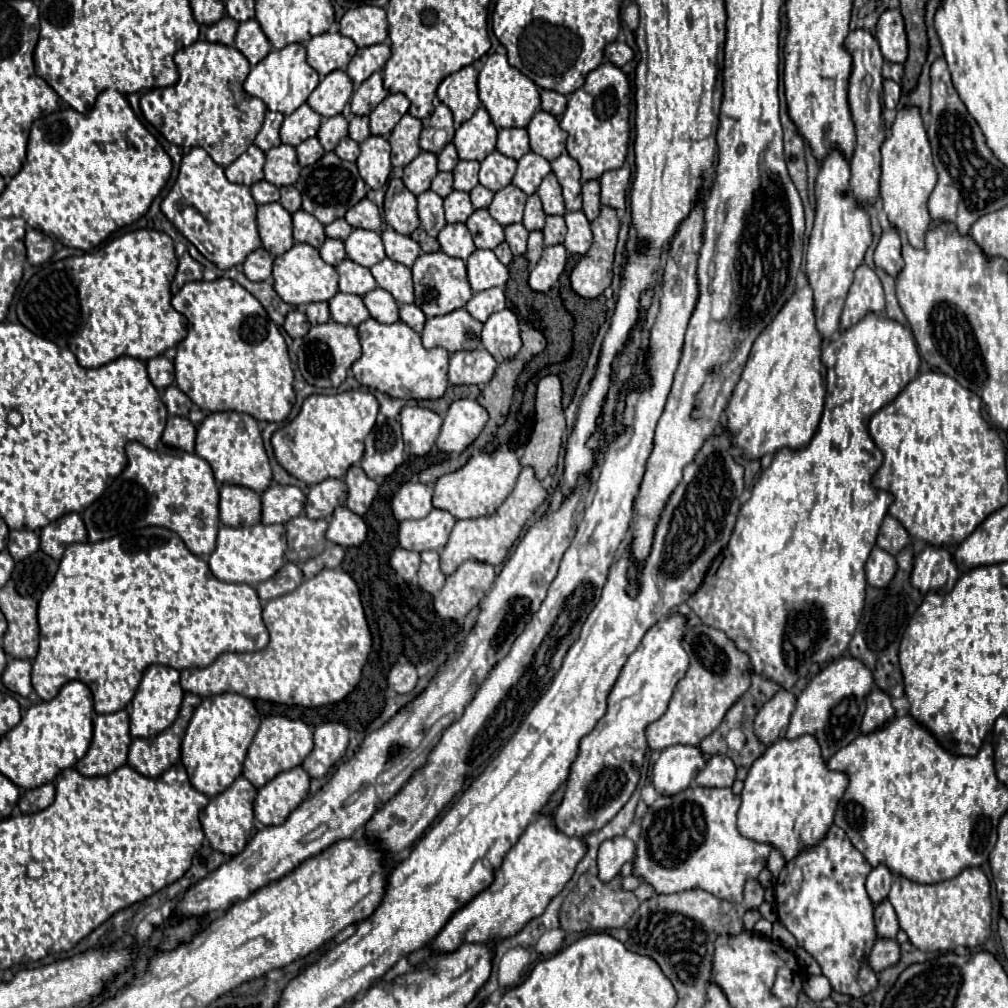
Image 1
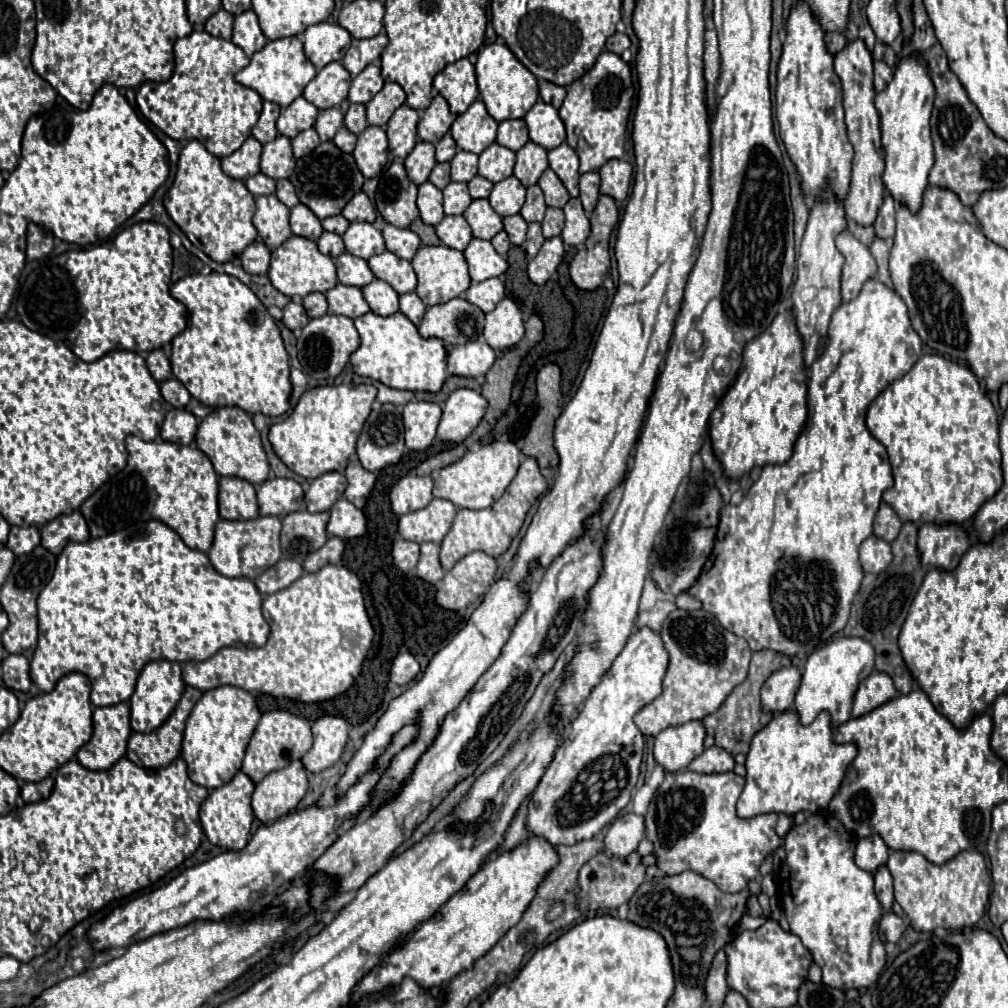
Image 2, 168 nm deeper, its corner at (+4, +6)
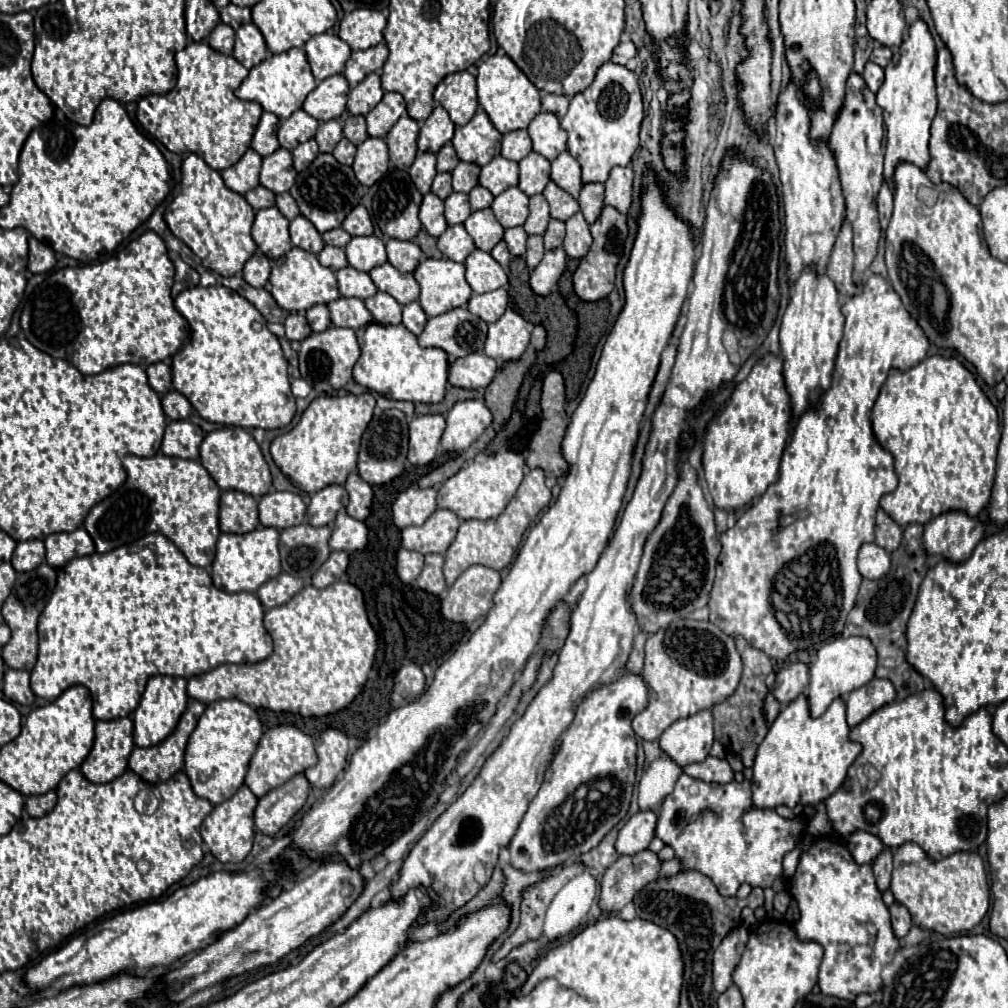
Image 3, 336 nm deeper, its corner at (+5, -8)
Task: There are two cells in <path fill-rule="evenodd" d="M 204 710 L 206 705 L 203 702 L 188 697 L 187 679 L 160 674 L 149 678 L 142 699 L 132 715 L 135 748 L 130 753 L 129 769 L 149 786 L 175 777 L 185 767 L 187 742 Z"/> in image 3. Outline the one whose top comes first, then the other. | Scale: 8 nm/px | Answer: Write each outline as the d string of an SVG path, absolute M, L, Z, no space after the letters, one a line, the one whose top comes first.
M160 674L149 678L142 699L132 715L135 747L155 746L166 740L176 729L182 713L186 710L188 700L187 679Z
M189 697L186 710L176 725L176 729L166 740L150 747L135 747L130 753L129 769L138 774L144 783L149 786L155 786L175 777L177 772L185 767L185 750L190 734L194 731L198 719L202 716L206 705L196 699Z

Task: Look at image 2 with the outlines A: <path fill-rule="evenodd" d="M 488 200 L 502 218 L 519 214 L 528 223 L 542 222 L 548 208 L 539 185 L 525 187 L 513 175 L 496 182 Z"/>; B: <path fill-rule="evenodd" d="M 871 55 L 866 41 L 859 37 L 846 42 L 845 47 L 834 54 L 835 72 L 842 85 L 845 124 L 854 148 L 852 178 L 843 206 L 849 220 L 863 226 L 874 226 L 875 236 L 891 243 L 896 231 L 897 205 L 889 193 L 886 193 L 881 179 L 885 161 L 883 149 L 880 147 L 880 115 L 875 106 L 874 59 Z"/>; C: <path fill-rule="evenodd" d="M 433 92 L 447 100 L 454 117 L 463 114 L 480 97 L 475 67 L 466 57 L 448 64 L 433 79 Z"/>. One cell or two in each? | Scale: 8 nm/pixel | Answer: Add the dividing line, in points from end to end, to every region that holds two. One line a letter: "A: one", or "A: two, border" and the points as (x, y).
A: two, border (526, 187), (525, 198), (518, 211), (519, 213)
B: two, border (886, 193), (878, 208), (873, 224)
C: one

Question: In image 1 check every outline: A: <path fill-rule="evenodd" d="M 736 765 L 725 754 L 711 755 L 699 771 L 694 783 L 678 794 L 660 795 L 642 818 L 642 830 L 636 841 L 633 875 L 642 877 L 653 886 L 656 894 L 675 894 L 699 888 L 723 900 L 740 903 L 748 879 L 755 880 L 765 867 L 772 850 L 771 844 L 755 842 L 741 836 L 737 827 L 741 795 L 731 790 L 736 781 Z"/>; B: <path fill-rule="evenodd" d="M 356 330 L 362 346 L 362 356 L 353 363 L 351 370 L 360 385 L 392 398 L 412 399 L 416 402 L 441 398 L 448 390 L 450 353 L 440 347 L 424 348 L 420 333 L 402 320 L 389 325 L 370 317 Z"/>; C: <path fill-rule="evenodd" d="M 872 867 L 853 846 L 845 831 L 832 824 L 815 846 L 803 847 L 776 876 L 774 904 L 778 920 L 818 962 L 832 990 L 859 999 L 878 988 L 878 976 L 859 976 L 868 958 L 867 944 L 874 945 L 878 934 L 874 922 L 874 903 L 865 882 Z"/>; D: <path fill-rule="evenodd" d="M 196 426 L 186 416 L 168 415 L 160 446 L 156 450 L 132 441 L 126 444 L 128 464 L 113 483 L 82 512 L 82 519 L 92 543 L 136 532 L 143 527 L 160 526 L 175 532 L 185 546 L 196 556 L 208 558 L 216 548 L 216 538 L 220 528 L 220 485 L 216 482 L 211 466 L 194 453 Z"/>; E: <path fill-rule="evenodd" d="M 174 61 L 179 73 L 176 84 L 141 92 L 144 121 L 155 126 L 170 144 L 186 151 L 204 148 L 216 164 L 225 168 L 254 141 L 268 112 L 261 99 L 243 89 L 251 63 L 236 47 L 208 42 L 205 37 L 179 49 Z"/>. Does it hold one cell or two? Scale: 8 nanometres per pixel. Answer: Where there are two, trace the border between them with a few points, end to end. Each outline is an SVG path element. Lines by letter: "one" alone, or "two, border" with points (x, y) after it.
A: two, border (694, 783), (708, 787), (726, 786), (730, 788)
B: one
C: one
D: two, border (161, 444), (177, 448), (193, 453)
E: one

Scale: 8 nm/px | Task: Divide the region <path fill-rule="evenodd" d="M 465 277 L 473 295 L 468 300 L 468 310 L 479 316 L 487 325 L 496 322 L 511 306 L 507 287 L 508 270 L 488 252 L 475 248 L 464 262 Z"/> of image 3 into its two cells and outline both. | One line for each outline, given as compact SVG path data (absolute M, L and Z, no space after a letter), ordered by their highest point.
M475 248L464 262L465 277L473 293L484 294L508 287L508 270L502 268L499 262L488 252Z
M507 287L498 288L484 294L473 293L467 305L468 310L479 316L487 325L496 322L509 306L511 306L511 302Z

